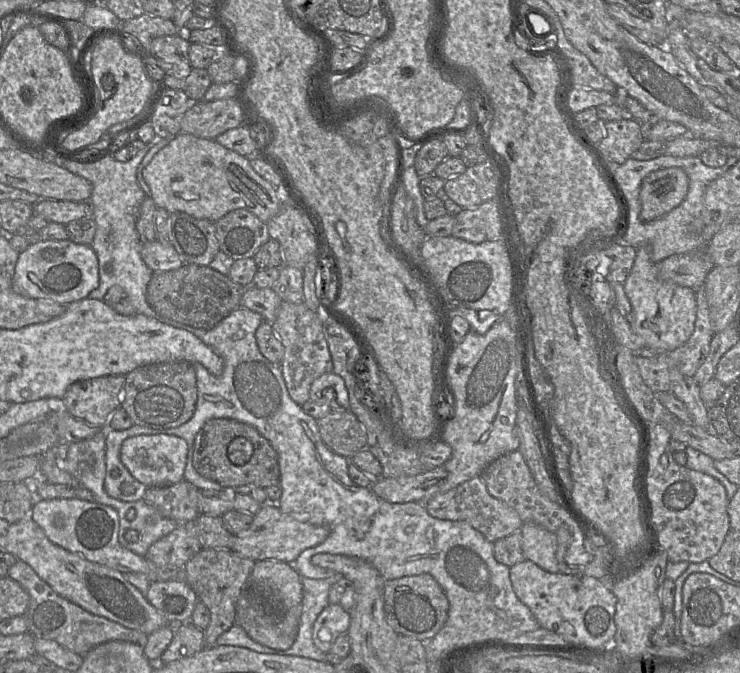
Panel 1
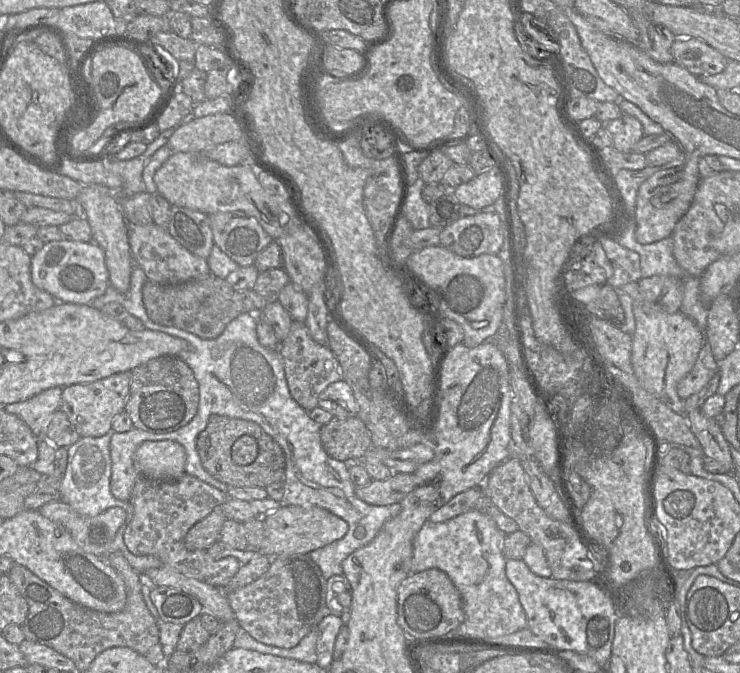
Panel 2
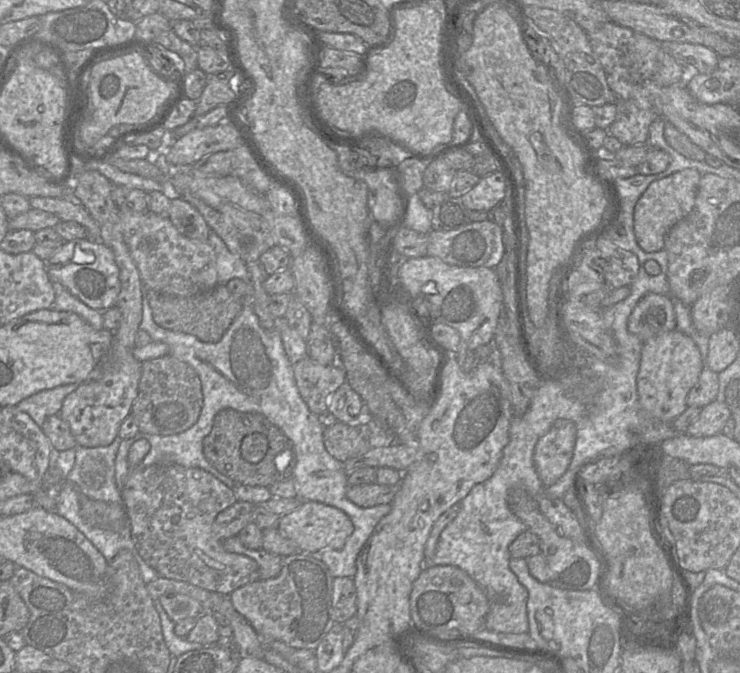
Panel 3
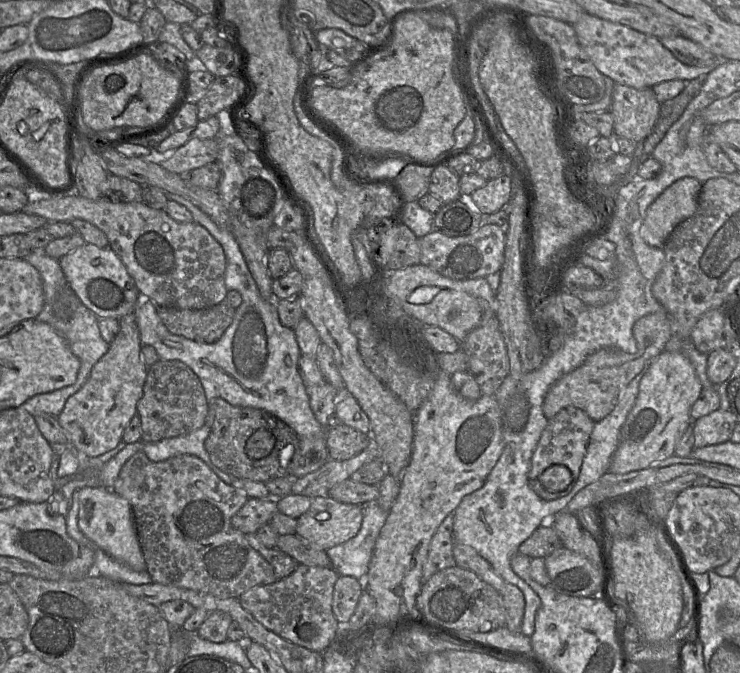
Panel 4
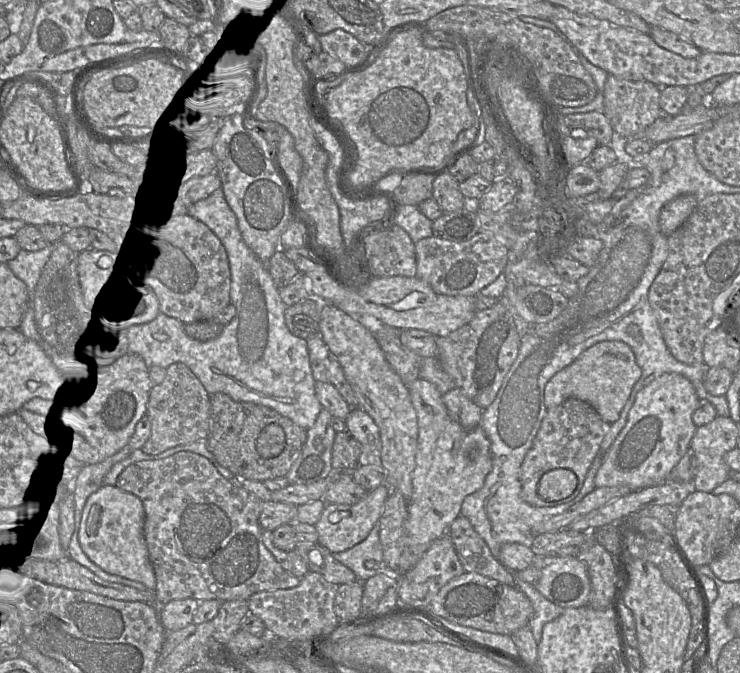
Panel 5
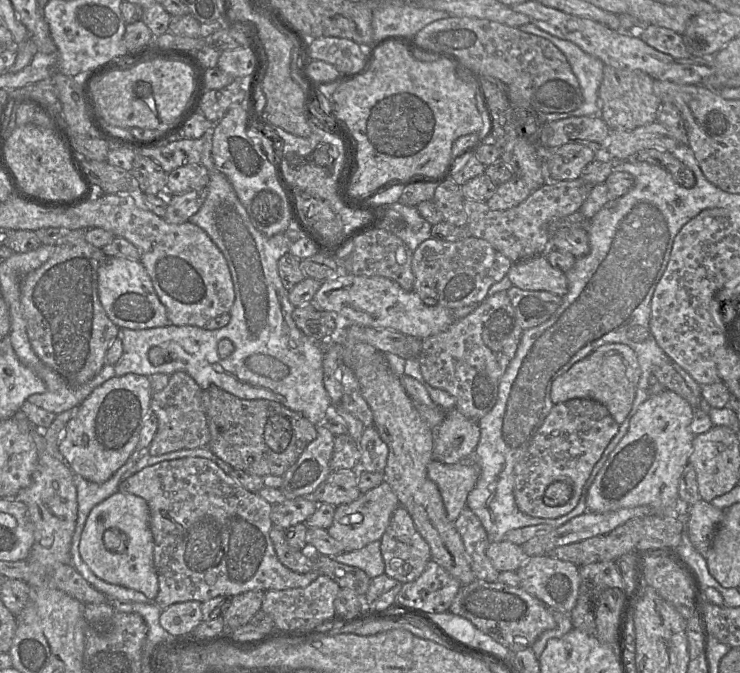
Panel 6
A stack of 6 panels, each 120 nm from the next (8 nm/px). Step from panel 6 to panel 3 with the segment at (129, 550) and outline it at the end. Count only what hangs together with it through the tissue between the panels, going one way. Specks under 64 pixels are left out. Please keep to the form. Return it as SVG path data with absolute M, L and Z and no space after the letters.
M79 493L81 516L90 525L119 532L128 524L128 516L122 503L106 503Z

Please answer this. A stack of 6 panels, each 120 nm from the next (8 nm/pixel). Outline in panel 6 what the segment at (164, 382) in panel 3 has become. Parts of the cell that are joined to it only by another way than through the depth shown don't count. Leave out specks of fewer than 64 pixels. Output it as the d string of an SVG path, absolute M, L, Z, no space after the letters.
M177 371L170 375L167 386L153 392L150 411L158 421L157 432L147 449L151 456L160 456L182 449L208 447L210 430L202 401L203 390L186 372Z

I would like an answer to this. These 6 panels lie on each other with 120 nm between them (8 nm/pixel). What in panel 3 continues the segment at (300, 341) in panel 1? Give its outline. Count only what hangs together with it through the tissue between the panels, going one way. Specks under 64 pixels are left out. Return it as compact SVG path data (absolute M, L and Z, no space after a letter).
M309 356L294 363L293 371L301 397L309 410L317 415L327 411L327 397L346 382L346 373L342 366L323 366Z

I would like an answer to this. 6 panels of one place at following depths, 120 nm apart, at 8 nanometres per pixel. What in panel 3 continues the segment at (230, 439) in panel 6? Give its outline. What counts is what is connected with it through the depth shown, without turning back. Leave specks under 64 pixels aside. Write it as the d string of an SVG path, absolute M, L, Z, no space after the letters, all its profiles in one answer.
M224 408L216 413L210 433L203 439L206 460L235 484L268 487L292 478L295 455L292 442L264 415Z

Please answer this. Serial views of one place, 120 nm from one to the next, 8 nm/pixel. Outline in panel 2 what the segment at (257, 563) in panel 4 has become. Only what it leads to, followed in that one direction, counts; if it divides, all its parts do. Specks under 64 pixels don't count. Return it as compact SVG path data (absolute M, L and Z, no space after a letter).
M186 473L175 481L156 481L140 476L129 500L133 517L125 530L124 544L134 555L157 556L164 567L223 589L239 570L239 561L234 557L213 560L207 550L188 550L184 538L193 525L216 507L221 507L227 499L226 493Z

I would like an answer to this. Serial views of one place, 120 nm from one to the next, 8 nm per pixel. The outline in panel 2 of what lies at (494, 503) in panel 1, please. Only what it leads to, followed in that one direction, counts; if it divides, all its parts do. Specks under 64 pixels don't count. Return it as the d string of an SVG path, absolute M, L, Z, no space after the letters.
M478 486L455 495L449 502L433 512L429 520L441 523L471 510L488 515L506 535L519 529L516 521L505 515Z

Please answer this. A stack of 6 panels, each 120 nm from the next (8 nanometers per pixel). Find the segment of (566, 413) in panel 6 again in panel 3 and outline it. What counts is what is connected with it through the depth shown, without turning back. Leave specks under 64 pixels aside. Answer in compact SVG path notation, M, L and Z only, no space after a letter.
M558 419L550 430L539 438L534 454L536 472L545 487L555 484L567 471L576 443L574 421Z

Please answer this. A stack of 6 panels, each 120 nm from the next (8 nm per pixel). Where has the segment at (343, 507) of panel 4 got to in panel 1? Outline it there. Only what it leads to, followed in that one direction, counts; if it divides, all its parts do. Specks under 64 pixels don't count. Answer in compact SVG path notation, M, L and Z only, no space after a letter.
M266 503L262 504L259 511L253 515L253 522L249 529L233 536L233 545L230 550L255 562L279 560L293 564L301 552L324 542L329 533L328 527L298 521L282 512L276 503Z

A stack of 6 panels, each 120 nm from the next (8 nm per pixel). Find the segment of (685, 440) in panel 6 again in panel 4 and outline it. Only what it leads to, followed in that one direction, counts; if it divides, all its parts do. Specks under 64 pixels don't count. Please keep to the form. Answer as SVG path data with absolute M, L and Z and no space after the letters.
M664 350L654 358L640 381L635 404L620 430L618 448L608 472L625 474L642 470L674 455L678 440L692 424L690 410L701 391L702 384L685 355Z

